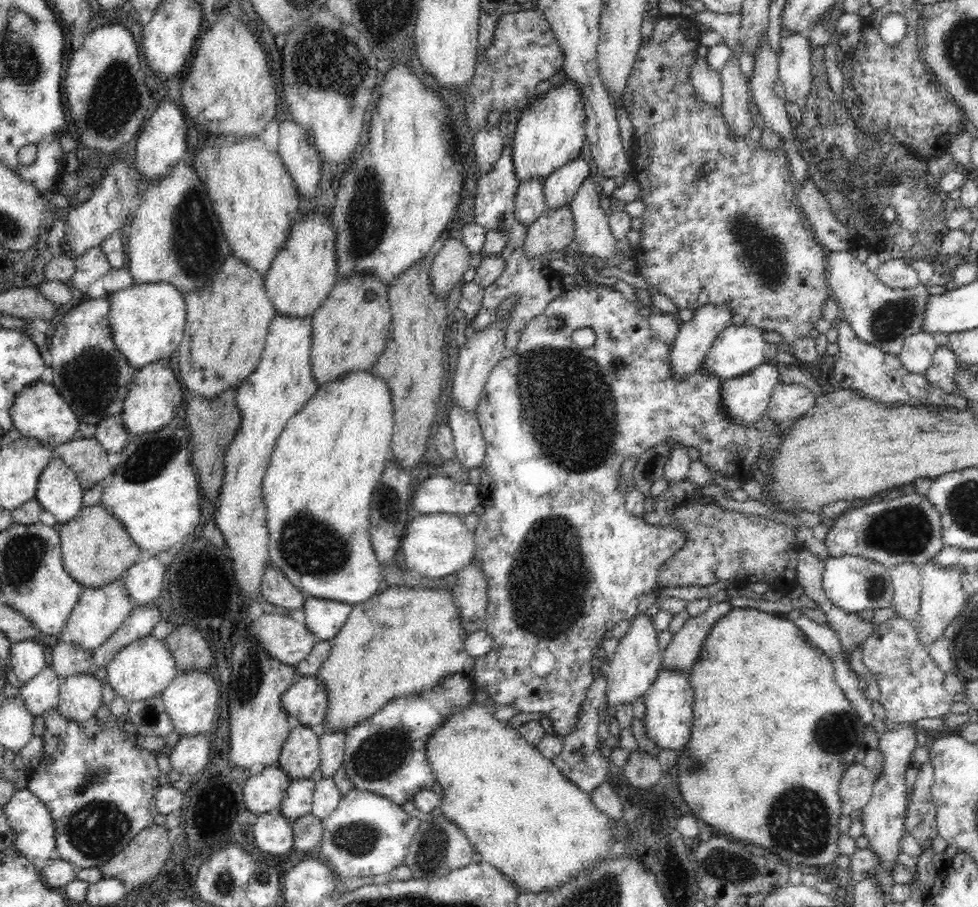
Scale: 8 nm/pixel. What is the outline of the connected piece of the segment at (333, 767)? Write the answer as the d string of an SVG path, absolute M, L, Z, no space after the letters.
M346 730L318 733L321 763L319 764L322 779L333 778L338 768L343 766L345 753Z

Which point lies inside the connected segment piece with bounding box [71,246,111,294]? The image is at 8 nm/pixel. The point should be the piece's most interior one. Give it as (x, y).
(92, 265)

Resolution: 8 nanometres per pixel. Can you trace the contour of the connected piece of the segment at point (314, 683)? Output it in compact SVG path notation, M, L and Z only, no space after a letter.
M314 675L296 678L281 699L284 711L289 716L294 716L300 725L318 729L326 716L328 708L326 687Z

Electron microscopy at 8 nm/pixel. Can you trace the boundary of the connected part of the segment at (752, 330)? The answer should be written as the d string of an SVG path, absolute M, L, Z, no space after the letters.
M732 325L715 338L714 344L704 358L703 366L721 379L735 379L737 376L748 374L753 368L767 362L767 359L764 358L766 343L759 328L752 325Z

